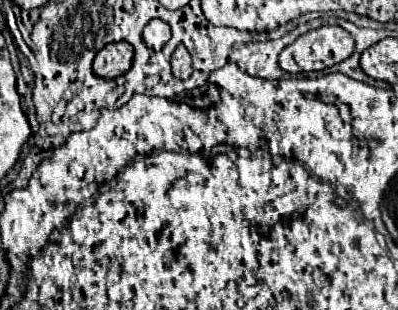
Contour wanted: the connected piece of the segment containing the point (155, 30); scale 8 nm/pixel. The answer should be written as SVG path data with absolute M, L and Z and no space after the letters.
M151 20L143 30L143 42L151 50L161 50L169 42L169 38L171 38L171 30L161 20Z

